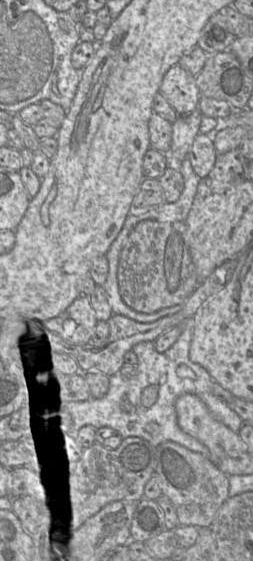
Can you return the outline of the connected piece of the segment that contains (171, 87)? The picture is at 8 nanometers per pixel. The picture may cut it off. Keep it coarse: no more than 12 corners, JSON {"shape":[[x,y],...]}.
{"shape":[[178,65],[158,93],[179,116],[196,111],[202,97],[195,77]]}

